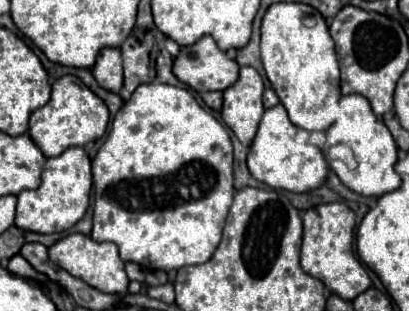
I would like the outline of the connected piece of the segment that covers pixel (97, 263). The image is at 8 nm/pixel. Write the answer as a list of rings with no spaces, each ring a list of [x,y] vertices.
[[[71,233],[71,235],[59,239],[55,245],[49,247],[49,259],[55,265],[59,265],[61,269],[69,271],[71,275],[83,279],[85,283],[89,283],[91,287],[95,287],[95,289],[99,289],[103,293],[119,293],[119,295],[123,295],[127,291],[129,279],[125,275],[119,251],[117,251],[115,243],[111,243],[111,241],[97,243],[89,235]]]

